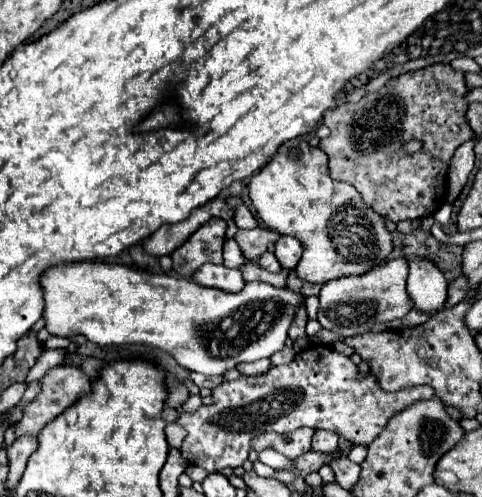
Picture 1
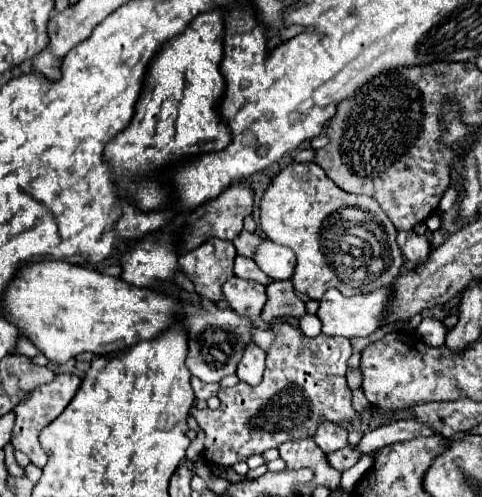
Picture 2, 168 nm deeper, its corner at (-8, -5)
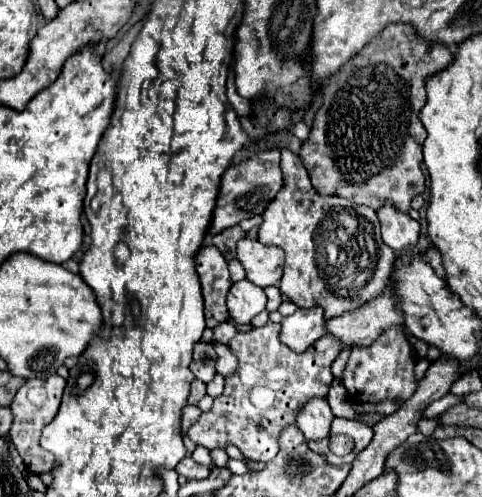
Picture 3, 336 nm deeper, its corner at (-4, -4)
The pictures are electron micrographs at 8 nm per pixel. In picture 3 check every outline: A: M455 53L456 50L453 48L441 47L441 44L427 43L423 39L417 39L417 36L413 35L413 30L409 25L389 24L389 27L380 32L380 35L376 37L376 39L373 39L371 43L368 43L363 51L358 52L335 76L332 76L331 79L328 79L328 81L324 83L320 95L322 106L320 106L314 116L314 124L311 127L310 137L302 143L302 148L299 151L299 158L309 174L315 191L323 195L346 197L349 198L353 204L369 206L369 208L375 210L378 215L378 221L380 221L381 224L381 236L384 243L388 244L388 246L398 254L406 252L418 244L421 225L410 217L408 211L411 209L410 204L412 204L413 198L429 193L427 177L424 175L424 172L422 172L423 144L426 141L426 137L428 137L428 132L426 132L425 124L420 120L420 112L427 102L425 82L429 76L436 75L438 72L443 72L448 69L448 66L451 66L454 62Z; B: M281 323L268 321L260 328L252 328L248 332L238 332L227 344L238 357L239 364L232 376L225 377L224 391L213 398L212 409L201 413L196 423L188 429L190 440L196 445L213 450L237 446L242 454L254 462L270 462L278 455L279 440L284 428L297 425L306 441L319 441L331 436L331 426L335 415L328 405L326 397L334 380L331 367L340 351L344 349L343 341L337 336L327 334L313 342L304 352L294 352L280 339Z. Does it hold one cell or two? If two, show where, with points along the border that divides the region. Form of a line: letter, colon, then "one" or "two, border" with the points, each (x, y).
A: two, border (376, 211), (389, 202), (407, 213)
B: two, border (325, 399), (313, 398), (298, 413), (297, 424)

